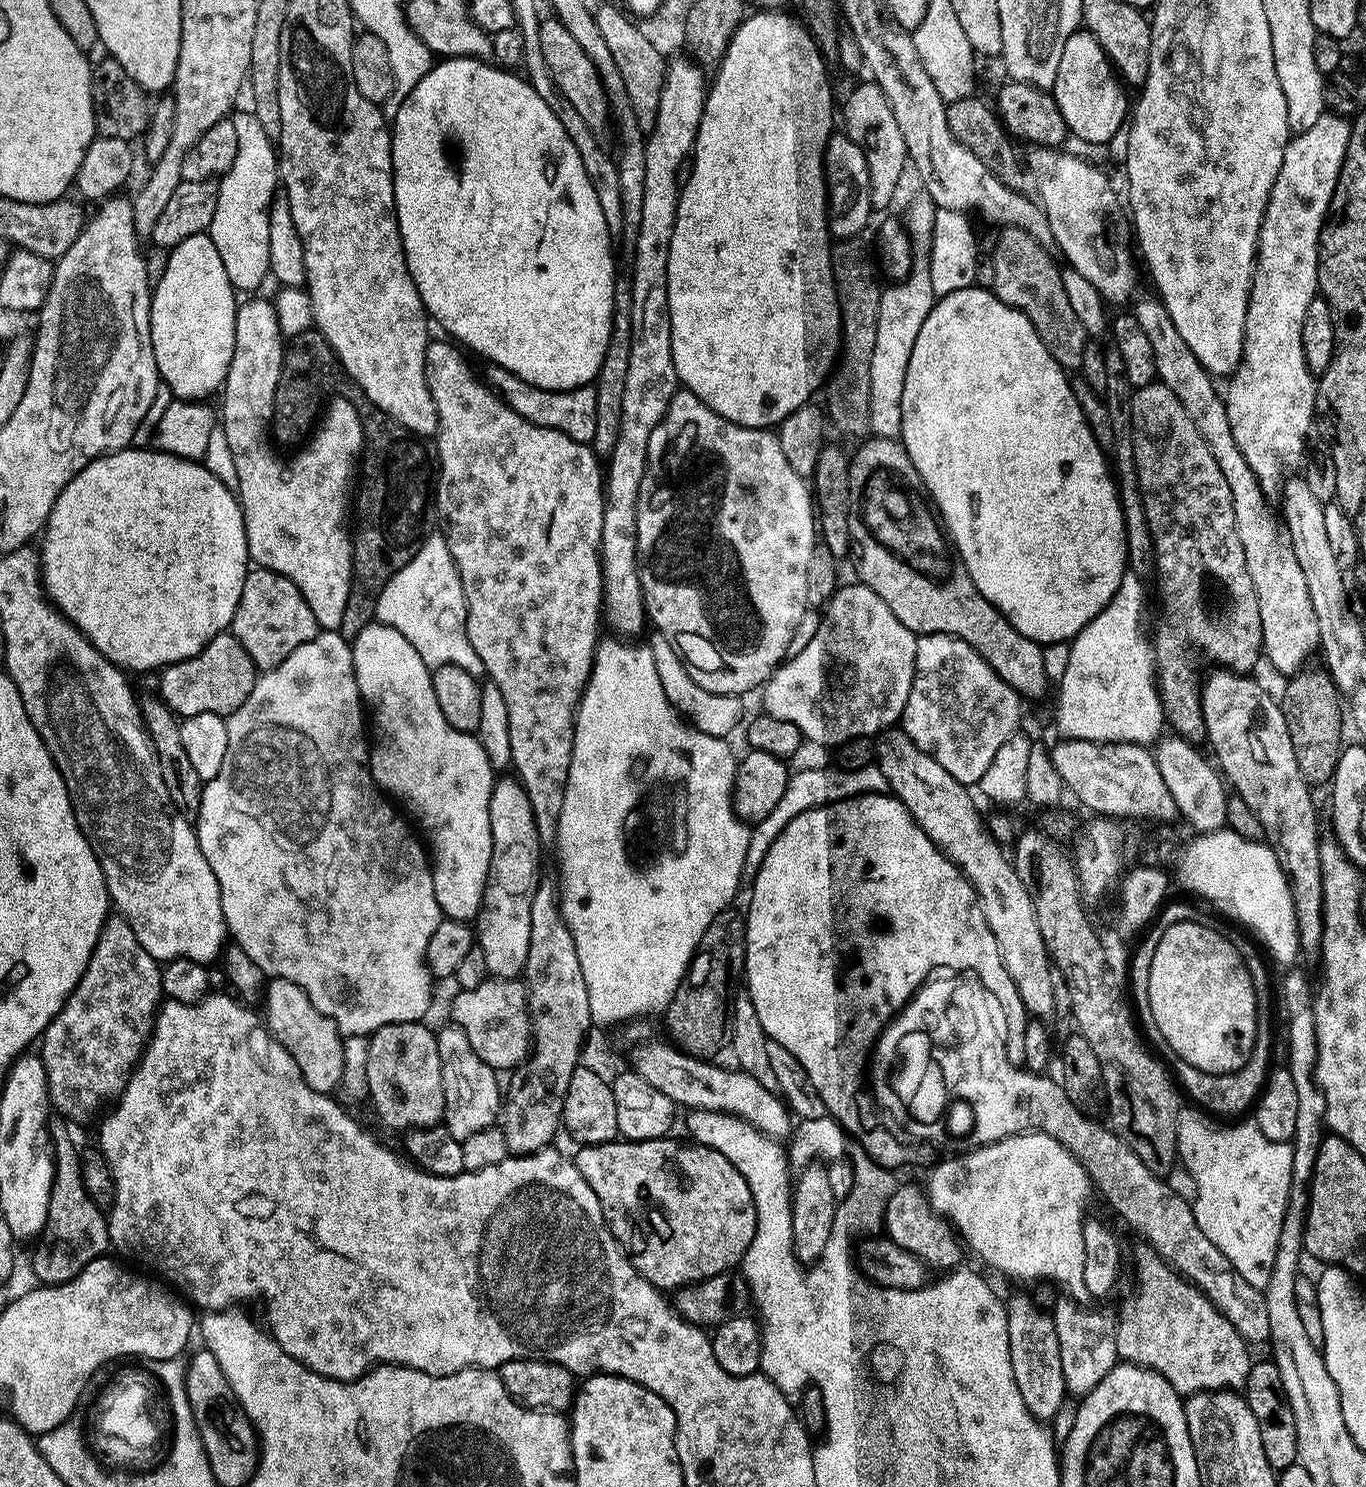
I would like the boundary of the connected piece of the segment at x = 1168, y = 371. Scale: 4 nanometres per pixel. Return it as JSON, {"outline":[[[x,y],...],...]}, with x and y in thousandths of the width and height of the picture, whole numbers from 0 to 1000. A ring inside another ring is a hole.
{"outline":[[[846,198],[833,202],[828,205],[827,211],[833,219],[836,219],[842,233],[845,235],[845,246],[848,258],[859,262],[868,278],[871,278],[871,284],[877,286],[877,292],[880,292],[883,300],[886,300],[886,305],[889,305],[889,311],[892,311],[892,316],[895,316],[898,327],[900,327],[903,351],[906,354],[906,362],[909,364],[909,373],[912,373],[912,383],[915,383],[915,391],[918,391],[918,397],[921,399],[925,440],[931,446],[933,451],[938,452],[940,456],[945,456],[960,445],[958,443],[960,440],[964,440],[966,434],[965,413],[962,413],[956,386],[953,386],[953,381],[950,381],[946,366],[936,352],[935,345],[934,347],[931,345],[928,340],[930,339],[929,334],[926,334],[918,316],[915,316],[915,311],[912,311],[909,303],[906,303],[906,297],[903,297],[894,262],[890,262],[891,256],[880,246],[880,243],[874,241],[874,235],[871,235],[865,225],[862,225],[862,219],[859,219],[859,214],[857,214],[850,202]]]}

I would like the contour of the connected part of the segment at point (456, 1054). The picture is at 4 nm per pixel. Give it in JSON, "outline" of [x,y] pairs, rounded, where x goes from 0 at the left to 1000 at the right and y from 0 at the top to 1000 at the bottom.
{"outline":[[[333,690],[319,694],[321,711],[324,714],[324,736],[325,736],[324,758],[332,763],[332,765],[340,767],[350,760],[356,760],[364,755],[367,748],[367,729],[363,727],[364,719],[359,718],[344,703],[344,698]]]}

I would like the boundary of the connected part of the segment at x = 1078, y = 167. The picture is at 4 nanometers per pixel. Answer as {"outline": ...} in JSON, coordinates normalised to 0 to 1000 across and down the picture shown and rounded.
{"outline":[[[756,99],[753,108],[751,105],[752,115],[754,118],[755,115],[758,120],[758,131],[769,149],[770,162],[782,174],[781,180],[792,184],[812,205],[825,205],[829,201],[829,196],[832,194],[833,175],[830,171],[829,162],[823,159],[824,143],[821,132],[820,134],[817,132],[807,114],[779,102],[776,100]]]}

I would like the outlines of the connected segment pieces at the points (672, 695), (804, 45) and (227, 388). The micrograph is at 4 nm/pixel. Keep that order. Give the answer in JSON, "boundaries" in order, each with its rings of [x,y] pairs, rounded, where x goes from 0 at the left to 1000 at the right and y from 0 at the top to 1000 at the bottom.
{"boundaries":[[[[483,425],[477,426],[476,435],[479,440],[479,448],[482,451],[482,457],[485,459],[485,464],[488,464],[488,469],[495,478],[501,482],[507,490],[514,491],[514,494],[520,494],[528,496],[535,496],[535,492],[542,487],[542,481],[545,479],[545,471],[541,468],[529,468],[520,464],[514,464],[508,456],[505,456],[504,447],[501,446],[495,435]]],[[[553,8],[545,10],[545,14],[539,19],[539,22],[534,26],[531,31],[531,36],[527,40],[523,50],[520,52],[520,59],[518,60],[515,65],[515,73],[514,74],[514,82],[511,85],[510,94],[507,97],[505,103],[505,113],[507,110],[507,116],[504,118],[504,122],[500,122],[499,126],[496,129],[495,135],[495,149],[493,149],[493,157],[490,160],[490,176],[489,177],[489,205],[490,206],[490,222],[492,223],[492,237],[493,238],[493,249],[495,249],[496,256],[500,260],[504,261],[510,268],[523,278],[537,284],[540,286],[547,288],[561,288],[570,286],[581,276],[584,276],[588,272],[592,271],[595,268],[594,266],[597,263],[604,260],[605,256],[610,247],[613,244],[613,240],[616,237],[616,227],[615,225],[615,204],[612,200],[612,190],[609,186],[609,167],[611,166],[610,159],[606,155],[606,123],[603,119],[603,101],[606,99],[606,92],[610,91],[609,86],[609,59],[606,57],[606,48],[603,46],[605,42],[601,33],[597,27],[594,26],[594,22],[585,13],[582,13],[580,11],[576,11],[574,8]]],[[[183,200],[181,202],[183,202],[180,204],[179,202],[173,206],[173,211],[172,211],[172,227],[171,227],[171,239],[169,241],[169,246],[168,249],[166,250],[166,254],[164,256],[164,260],[163,262],[163,281],[161,282],[162,286],[164,289],[164,291],[165,292],[165,297],[168,298],[168,301],[168,305],[171,306],[171,309],[171,313],[173,314],[173,319],[174,319],[174,328],[173,329],[174,336],[176,337],[176,342],[179,344],[179,356],[180,356],[180,364],[182,365],[182,373],[183,375],[184,379],[185,380],[192,381],[192,382],[197,382],[198,385],[203,385],[204,386],[206,386],[209,389],[212,389],[212,391],[215,391],[215,394],[218,394],[218,397],[221,399],[221,402],[224,402],[224,405],[227,408],[227,410],[230,410],[230,416],[231,418],[234,419],[235,423],[237,424],[248,424],[248,422],[250,421],[250,412],[253,410],[253,402],[255,401],[255,397],[256,397],[256,391],[258,391],[258,364],[256,362],[256,358],[255,356],[255,358],[253,356],[252,356],[252,346],[255,346],[256,344],[256,334],[255,336],[255,325],[258,325],[259,323],[259,318],[261,317],[262,315],[262,310],[265,306],[265,302],[266,300],[266,293],[265,292],[265,284],[262,281],[262,276],[259,276],[259,273],[254,268],[249,268],[249,269],[245,269],[245,268],[241,268],[239,270],[239,274],[236,275],[236,279],[234,280],[233,284],[231,286],[230,290],[228,291],[227,295],[228,295],[228,297],[226,297],[225,299],[223,300],[223,302],[220,303],[220,305],[217,305],[217,307],[214,308],[214,309],[204,309],[204,307],[202,307],[202,304],[201,302],[198,301],[198,299],[193,299],[197,297],[198,296],[198,280],[200,277],[201,274],[201,269],[201,269],[201,262],[203,261],[203,257],[204,254],[204,252],[206,250],[206,241],[207,239],[207,232],[208,232],[208,226],[204,221],[204,217],[203,215],[203,210],[201,205],[196,201],[195,202],[184,202],[187,200]]]]}

